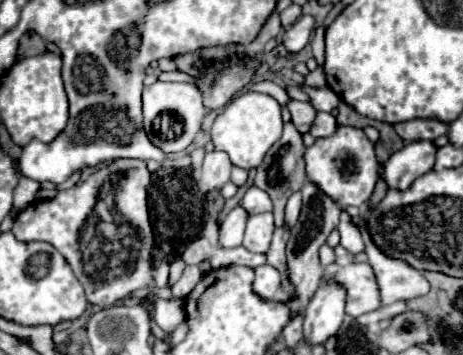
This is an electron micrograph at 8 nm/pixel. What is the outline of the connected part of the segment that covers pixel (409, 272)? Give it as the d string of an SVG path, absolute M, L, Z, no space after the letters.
M361 226L361 236L365 240L365 254L367 262L373 266L377 284L381 290L381 302L383 304L393 304L397 300L415 300L419 296L429 294L429 282L421 272L415 268L409 268L403 260L393 260L385 256L369 238L365 226Z

